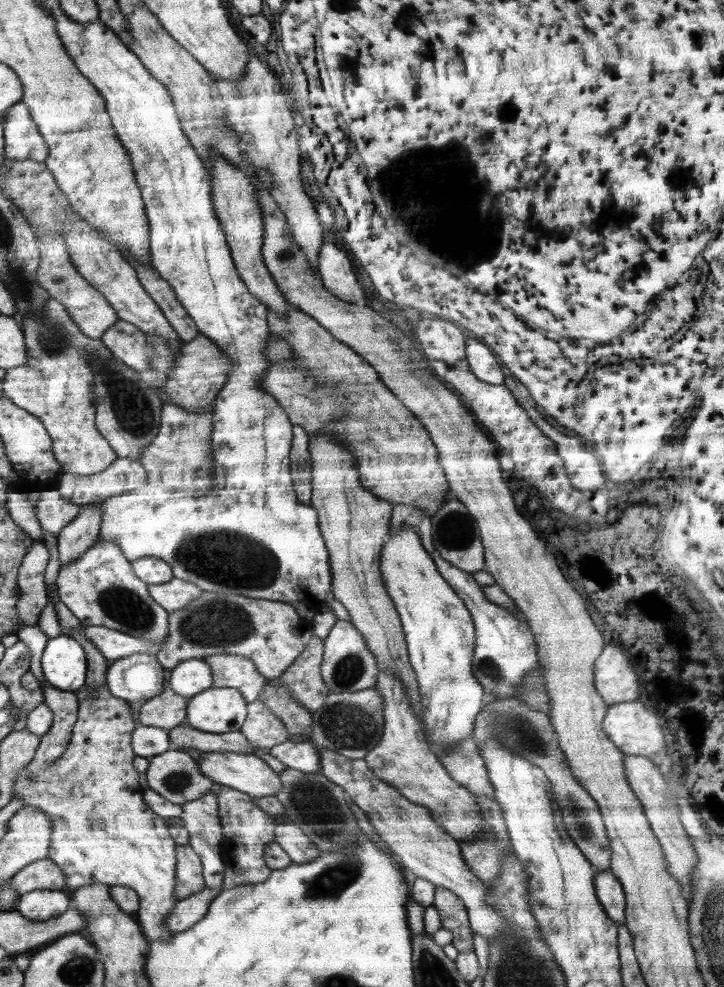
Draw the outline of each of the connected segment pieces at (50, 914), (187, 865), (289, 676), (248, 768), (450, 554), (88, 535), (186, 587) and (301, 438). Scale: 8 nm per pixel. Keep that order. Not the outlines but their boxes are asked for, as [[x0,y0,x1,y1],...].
[[14,889,71,921],[176,845,206,900],[280,634,331,713],[197,752,284,798],[431,497,485,573],[58,500,104,567],[148,576,204,612],[292,425,312,505]]

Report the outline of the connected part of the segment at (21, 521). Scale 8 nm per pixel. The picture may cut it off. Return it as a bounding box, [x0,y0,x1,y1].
[8,485,44,542]

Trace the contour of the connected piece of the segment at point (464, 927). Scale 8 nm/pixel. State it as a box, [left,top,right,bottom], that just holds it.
[433,887,473,952]

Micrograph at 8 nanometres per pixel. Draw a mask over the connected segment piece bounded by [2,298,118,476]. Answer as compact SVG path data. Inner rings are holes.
M54 298L48 302L42 318L27 318L20 324L26 334L28 362L7 371L2 380L3 394L43 421L54 440L55 458L62 467L60 475L102 473L118 460L118 453L100 434L95 423L97 408L93 403L93 376L88 358L91 355L110 358L111 352L99 339L85 335L63 304Z

